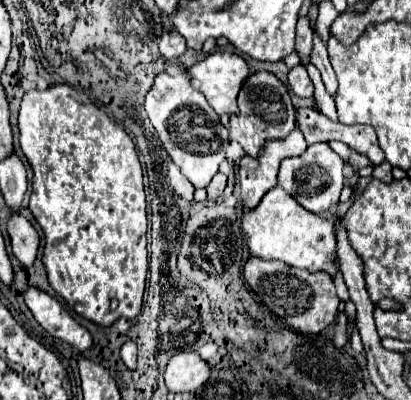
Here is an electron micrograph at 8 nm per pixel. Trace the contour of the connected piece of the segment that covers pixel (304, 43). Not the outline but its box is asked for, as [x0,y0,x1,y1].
[296,18,312,64]

